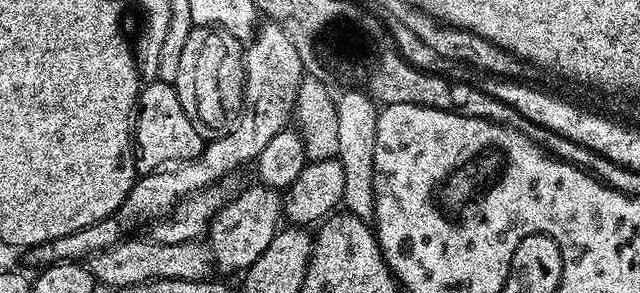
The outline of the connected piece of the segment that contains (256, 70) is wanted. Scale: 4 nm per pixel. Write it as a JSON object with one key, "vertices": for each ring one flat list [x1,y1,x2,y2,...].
{"vertices":[[270,21,264,22,256,30,254,39,246,44,245,67,247,69,247,84,243,88,245,106,243,114,239,117,239,124,233,131,229,132,228,135,221,136,220,139,210,140,196,159,189,159,186,163,180,163,174,169,155,169,150,173,143,173,147,175,140,174,134,185,131,186,126,201,112,218,97,221,77,233,69,233,65,237,57,237,53,241,45,241,36,247,26,248,25,255,27,255,28,261,36,263,36,268,42,269,51,263,66,263,78,260,80,257,96,255,99,251,109,249,113,244,120,242,124,237,130,236,134,232,131,230,141,223,147,225,152,221,170,216,188,195,193,195,196,191,204,191,206,187,212,185,222,184,224,182,222,179,226,175,233,174,238,167,243,167,246,163,254,164,258,160,261,149,265,149,265,145,269,145,269,141,273,141,273,137,277,137,277,133,288,130,295,114,297,93,305,78,305,68,297,53,297,45,293,45,293,41,287,36,285,29,281,29,278,24]]}

